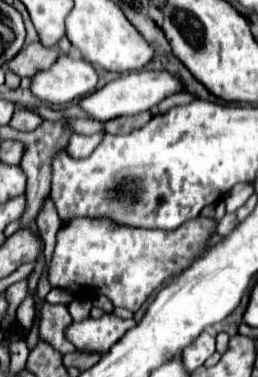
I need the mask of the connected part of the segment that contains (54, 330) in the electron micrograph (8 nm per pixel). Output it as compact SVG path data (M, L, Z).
M32 294L34 296L34 302L36 302L36 308L40 310L42 314L39 337L42 340L52 344L56 350L60 350L62 354L68 354L68 352L74 352L76 348L68 342L68 338L64 336L64 330L66 326L72 322L70 318L70 312L68 312L68 306L64 304L52 305L46 300L40 300L38 294Z

